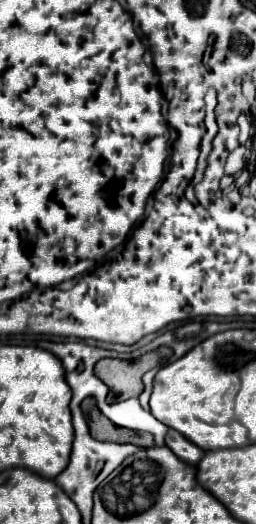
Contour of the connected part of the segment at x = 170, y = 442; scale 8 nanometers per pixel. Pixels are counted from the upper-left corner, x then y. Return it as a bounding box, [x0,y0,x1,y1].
[166,430,204,466]

